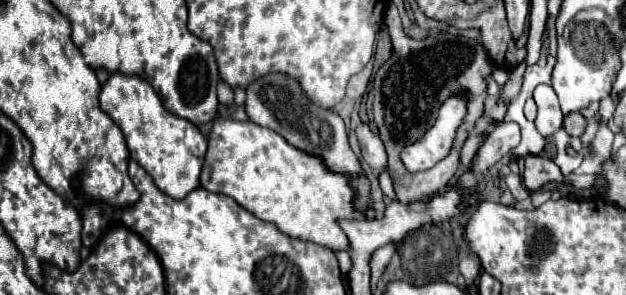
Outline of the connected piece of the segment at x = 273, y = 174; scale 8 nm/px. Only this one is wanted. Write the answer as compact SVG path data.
M218 118L214 122L210 138L208 138L208 152L206 152L200 184L208 192L218 192L218 194L226 194L226 196L234 198L242 208L246 208L260 220L274 224L282 234L286 234L290 238L300 238L300 240L320 244L332 252L348 250L348 246L350 246L338 220L362 218L362 214L354 206L356 192L350 184L348 174L330 172L320 156L294 148L278 132L274 132L270 128L262 128L250 120L236 122L230 118Z

